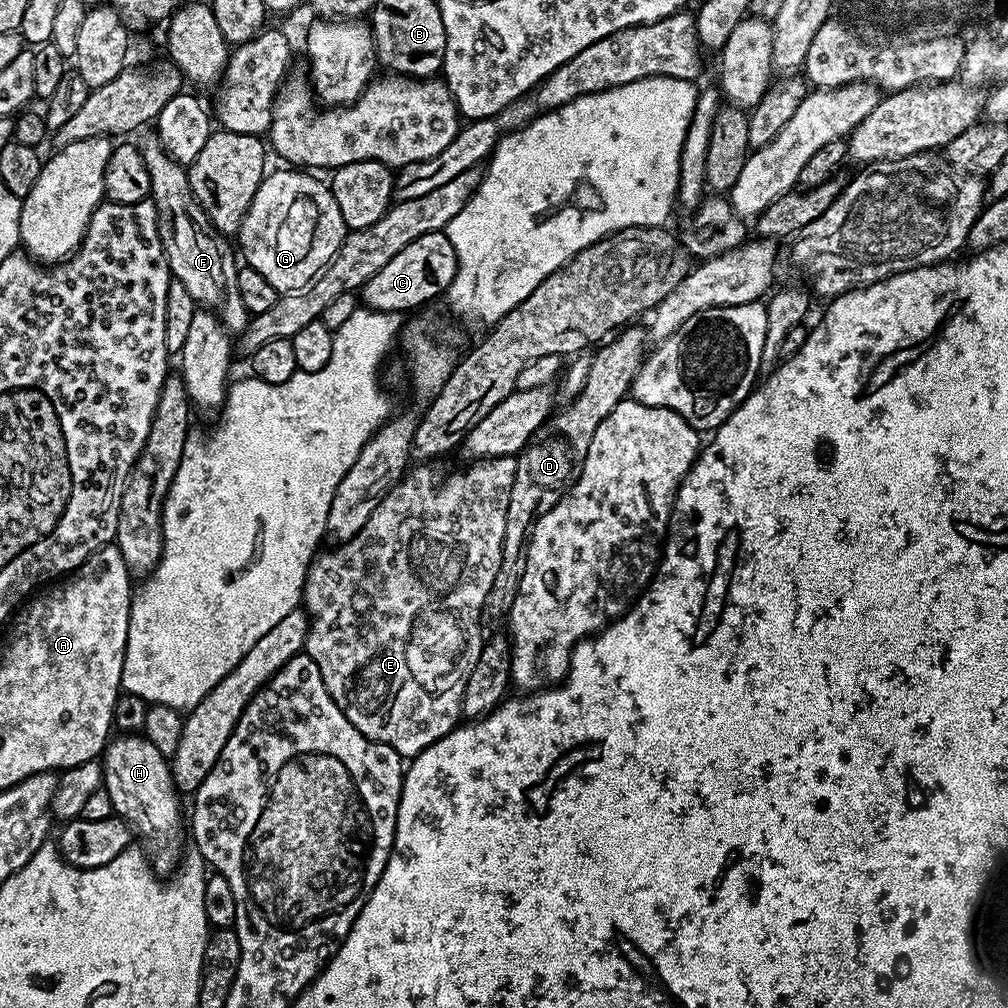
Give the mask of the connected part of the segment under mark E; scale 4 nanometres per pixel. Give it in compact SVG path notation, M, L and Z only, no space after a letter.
M495 456L489 460L477 460L469 465L465 472L456 472L445 480L440 480L439 474L432 466L416 466L416 469L413 467L405 471L404 477L380 499L374 514L370 514L366 526L362 526L362 530L358 530L354 538L343 541L333 552L321 551L313 559L304 583L302 608L307 612L309 619L308 637L304 643L306 655L318 666L330 698L334 698L342 714L346 714L350 723L367 740L377 740L379 744L390 746L402 758L416 756L422 750L426 750L426 746L438 742L457 727L461 719L462 690L466 690L466 682L470 682L470 670L474 670L474 662L478 662L478 654L482 647L480 620L482 621L484 603L490 594L490 586L494 586L498 566L502 566L506 510L510 502L510 490L514 486L516 456Z

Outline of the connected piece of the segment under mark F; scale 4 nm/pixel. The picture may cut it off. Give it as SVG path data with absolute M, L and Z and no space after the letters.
M158 142L143 145L142 151L146 170L150 170L150 199L158 214L160 241L166 250L166 258L174 279L186 286L190 298L194 298L197 305L215 312L221 325L229 333L243 332L248 325L250 314L238 294L238 256L234 248L232 253L232 248L228 245L231 244L229 237L222 236L208 221L207 214L190 190L190 178L185 165L170 158L168 151Z

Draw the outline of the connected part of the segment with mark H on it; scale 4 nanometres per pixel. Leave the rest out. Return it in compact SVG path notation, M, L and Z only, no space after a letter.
M120 734L117 737L117 740L116 737L109 739L102 753L102 786L110 794L112 811L125 820L138 840L141 840L139 843L153 872L175 873L186 848L186 820L180 817L182 796L172 780L169 757L159 753L157 747L143 735Z

